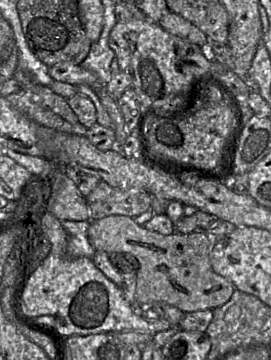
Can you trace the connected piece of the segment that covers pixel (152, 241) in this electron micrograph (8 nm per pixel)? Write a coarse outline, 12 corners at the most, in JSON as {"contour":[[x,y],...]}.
{"contour":[[132,217],[89,221],[96,251],[136,260],[139,307],[213,310],[236,290],[214,272],[220,237],[163,235]]}

